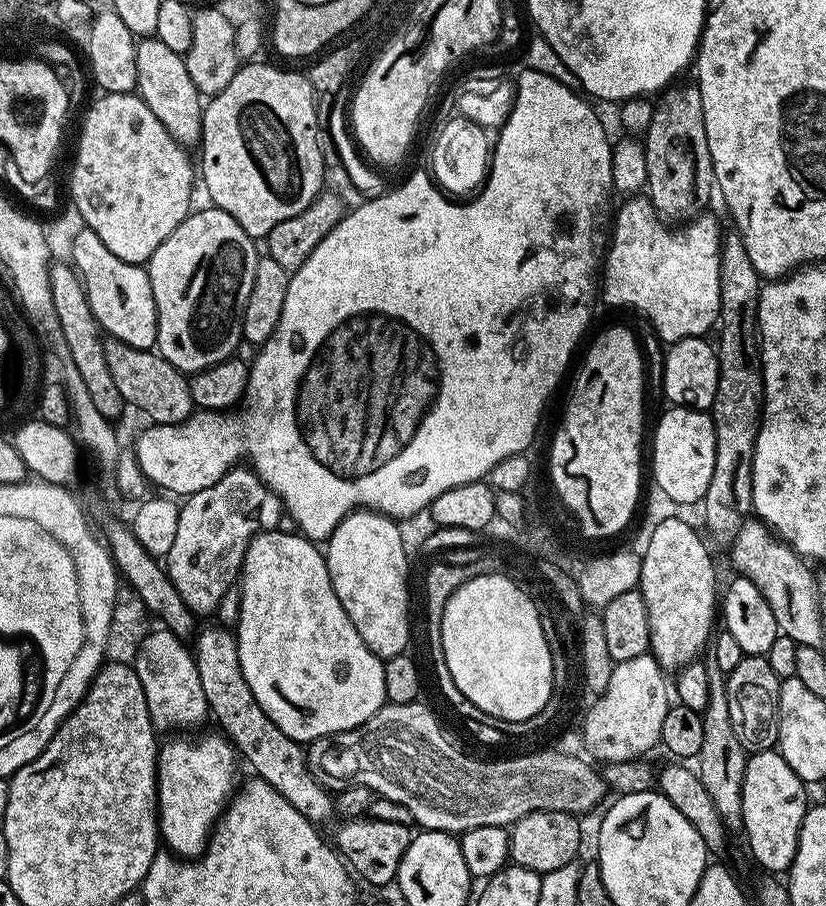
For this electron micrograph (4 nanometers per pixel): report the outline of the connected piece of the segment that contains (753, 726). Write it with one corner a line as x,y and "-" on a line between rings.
745,656
732,672
727,673
728,701
730,702
730,722
734,722
734,734
742,742
745,752
767,752
778,744
778,694
780,693
779,676
770,670
767,656

